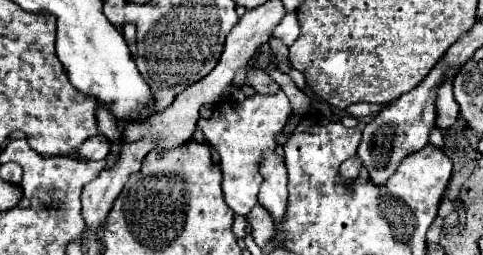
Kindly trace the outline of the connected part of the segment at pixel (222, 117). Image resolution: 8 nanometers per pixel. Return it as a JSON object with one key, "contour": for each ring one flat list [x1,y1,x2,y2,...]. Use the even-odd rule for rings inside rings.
{"contour":[[279,90,274,95,254,95,244,103,232,105,222,101,215,106,210,119,200,119,196,125,196,135,202,133,204,141,220,153,220,169,222,169,222,189,228,207,236,215,248,215,258,203,258,189,262,185,262,175,258,173,258,165,262,163,262,153,272,153,276,149,274,135,280,133,292,115,290,101,286,94]]}

